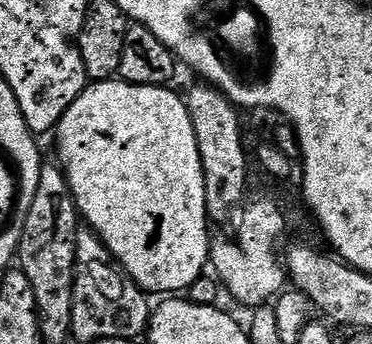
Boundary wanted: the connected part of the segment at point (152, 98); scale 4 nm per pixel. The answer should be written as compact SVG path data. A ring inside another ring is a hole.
M115 77L105 82L91 82L72 101L68 113L58 123L56 136L58 135L58 155L61 166L66 173L66 180L74 194L74 203L78 206L79 216L84 220L85 226L91 231L95 231L104 241L104 245L114 254L114 259L118 262L123 271L129 273L136 286L142 288L147 293L155 291L158 297L166 297L171 293L186 293L198 278L204 275L210 263L210 245L212 240L212 223L207 218L205 207L205 185L204 169L201 165L200 149L197 148L196 133L193 132L192 117L189 116L187 100L182 95L170 91L169 86L165 87L145 87L135 83L123 83L121 78Z

